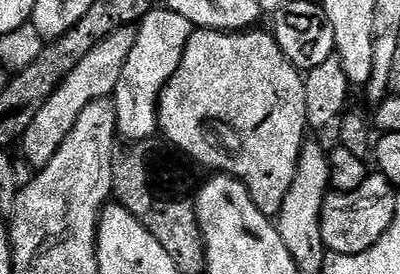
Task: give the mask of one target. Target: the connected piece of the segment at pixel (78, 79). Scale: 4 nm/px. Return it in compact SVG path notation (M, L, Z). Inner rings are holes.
M137 26L116 29L104 41L100 41L92 49L88 49L88 54L80 60L80 65L68 73L66 80L59 85L56 93L48 97L44 109L36 113L36 121L28 125L28 129L22 134L20 140L21 158L27 159L31 167L41 169L56 157L56 149L64 145L64 137L72 133L72 125L76 125L76 117L92 105L92 101L109 99L114 94L116 85L120 85L120 73L124 73L124 61L128 61L128 53L132 53L132 45L136 45Z

